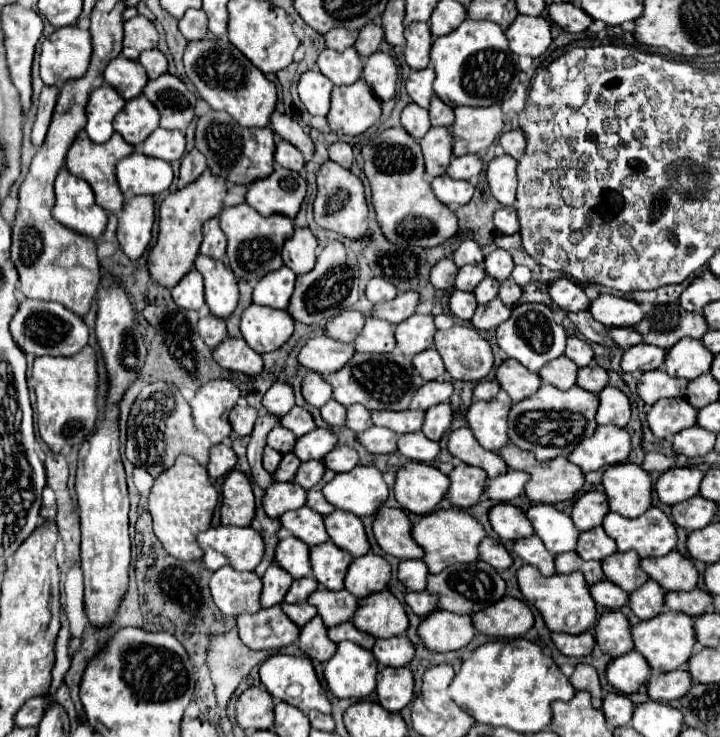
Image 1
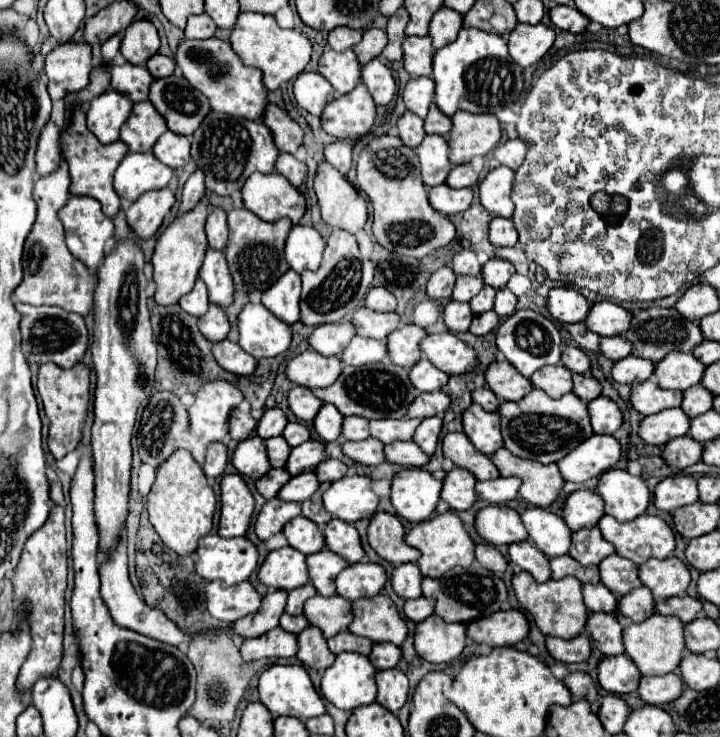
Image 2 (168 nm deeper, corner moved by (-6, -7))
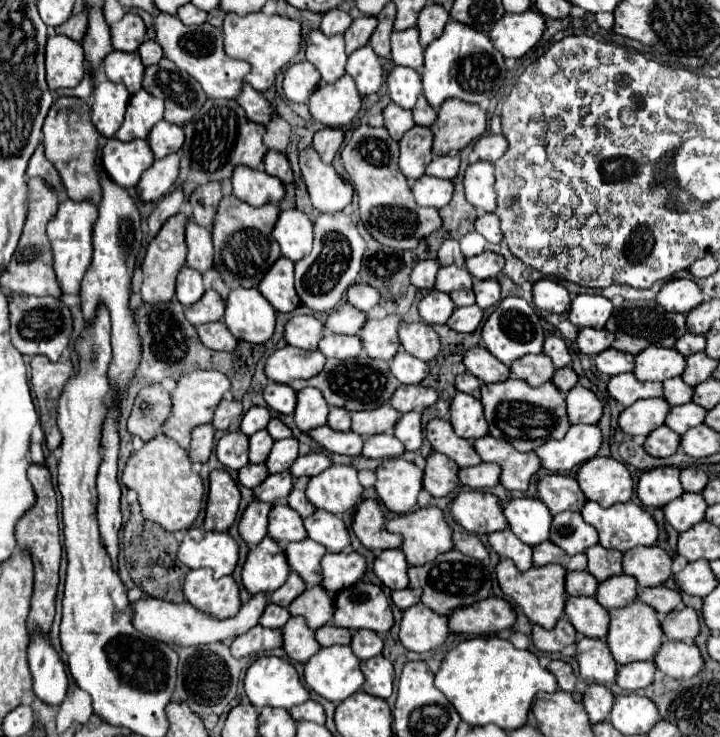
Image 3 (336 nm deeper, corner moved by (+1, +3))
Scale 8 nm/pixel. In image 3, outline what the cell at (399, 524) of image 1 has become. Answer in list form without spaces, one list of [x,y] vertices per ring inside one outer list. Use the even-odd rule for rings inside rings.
[[[362,500],[356,506],[352,530],[368,550],[400,548],[402,544],[402,536],[390,534],[384,528],[384,514],[376,500]]]

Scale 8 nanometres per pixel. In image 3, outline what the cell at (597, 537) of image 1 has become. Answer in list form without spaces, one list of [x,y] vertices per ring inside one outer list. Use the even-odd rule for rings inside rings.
[[[566,510],[566,512],[558,512],[552,518],[550,542],[554,542],[566,554],[574,556],[574,554],[580,554],[586,548],[598,544],[598,532],[582,520],[580,512]]]

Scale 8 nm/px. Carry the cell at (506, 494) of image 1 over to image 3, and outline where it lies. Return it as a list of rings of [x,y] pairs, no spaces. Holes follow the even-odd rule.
[[[476,464],[470,468],[460,468],[458,470],[458,478],[464,486],[474,488],[474,490],[484,490],[484,488],[492,488],[498,484],[500,478],[500,468],[498,464]]]

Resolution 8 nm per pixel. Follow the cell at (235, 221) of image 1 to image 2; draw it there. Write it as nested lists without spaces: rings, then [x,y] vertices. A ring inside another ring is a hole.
[[[247,208],[231,210],[227,214],[227,224],[229,224],[229,244],[225,248],[225,256],[229,262],[235,288],[243,292],[255,292],[255,290],[265,292],[289,270],[283,246],[293,224],[289,222],[289,218],[281,218],[277,222],[265,222]]]

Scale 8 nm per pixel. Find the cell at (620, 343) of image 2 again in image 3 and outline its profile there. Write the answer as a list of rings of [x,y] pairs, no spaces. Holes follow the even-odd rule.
[[[582,328],[578,332],[578,340],[576,340],[576,346],[582,354],[588,354],[588,356],[594,356],[594,354],[600,354],[602,350],[610,348],[610,342],[614,340],[614,336],[606,330],[596,330],[596,328]]]

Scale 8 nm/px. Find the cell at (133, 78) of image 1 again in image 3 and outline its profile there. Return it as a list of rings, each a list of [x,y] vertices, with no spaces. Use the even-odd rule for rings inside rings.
[[[114,50],[110,56],[104,58],[104,72],[110,82],[124,84],[130,94],[134,94],[142,88],[144,66],[136,52],[128,54],[128,52]]]

